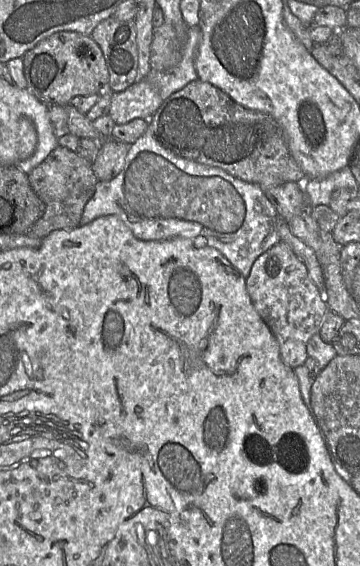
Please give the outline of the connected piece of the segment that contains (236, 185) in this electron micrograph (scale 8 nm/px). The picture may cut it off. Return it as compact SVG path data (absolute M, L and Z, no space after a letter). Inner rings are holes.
M150 128L130 145L121 172L110 181L97 182L93 196L85 205L80 225L107 215L118 216L139 240L187 238L193 240L198 247L213 247L245 278L249 276L255 260L281 240L277 230L277 209L258 184L243 181L220 168L199 164L174 154L157 141Z

